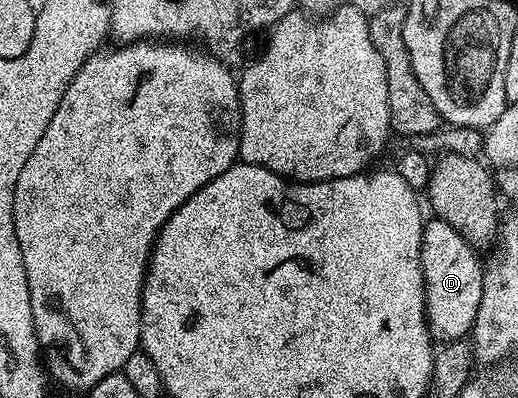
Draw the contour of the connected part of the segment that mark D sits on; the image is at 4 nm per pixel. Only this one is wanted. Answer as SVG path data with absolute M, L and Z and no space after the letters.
M437 218L425 221L422 229L422 249L420 250L420 262L422 273L426 283L426 327L429 328L431 337L438 342L460 340L471 335L476 318L476 310L480 306L480 294L482 293L483 261L478 261L475 245L469 244L466 239L448 222Z

